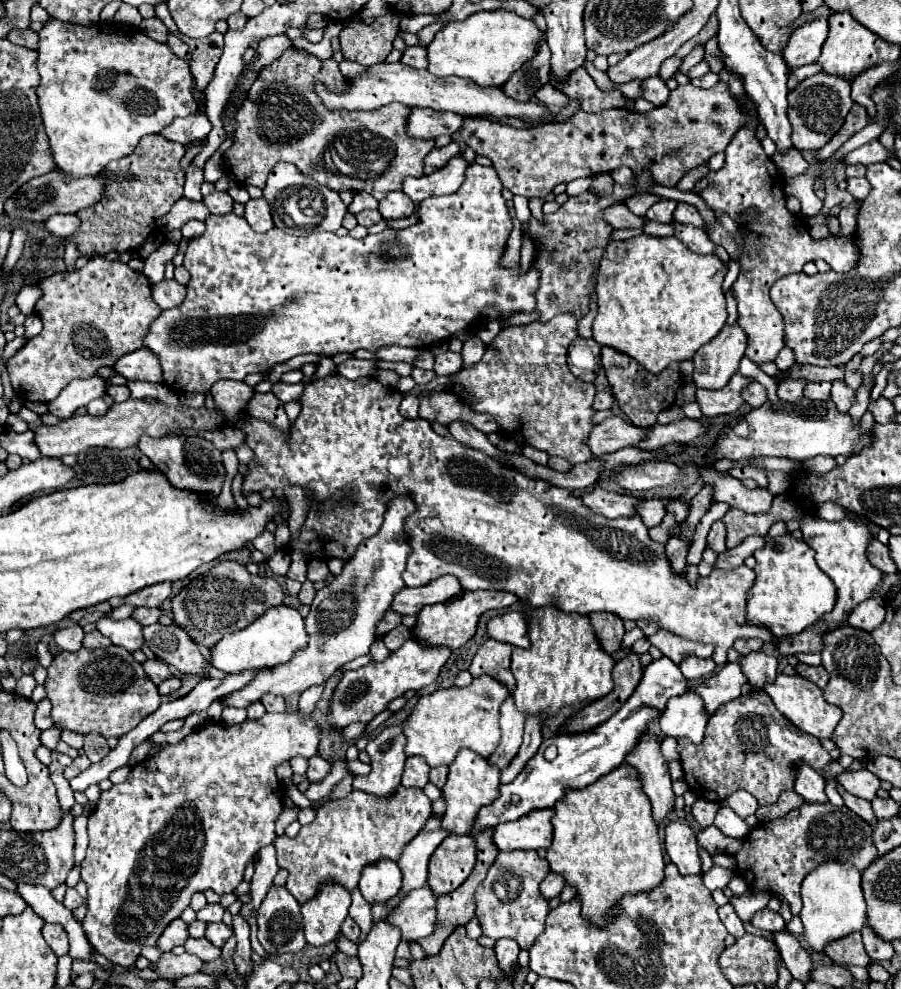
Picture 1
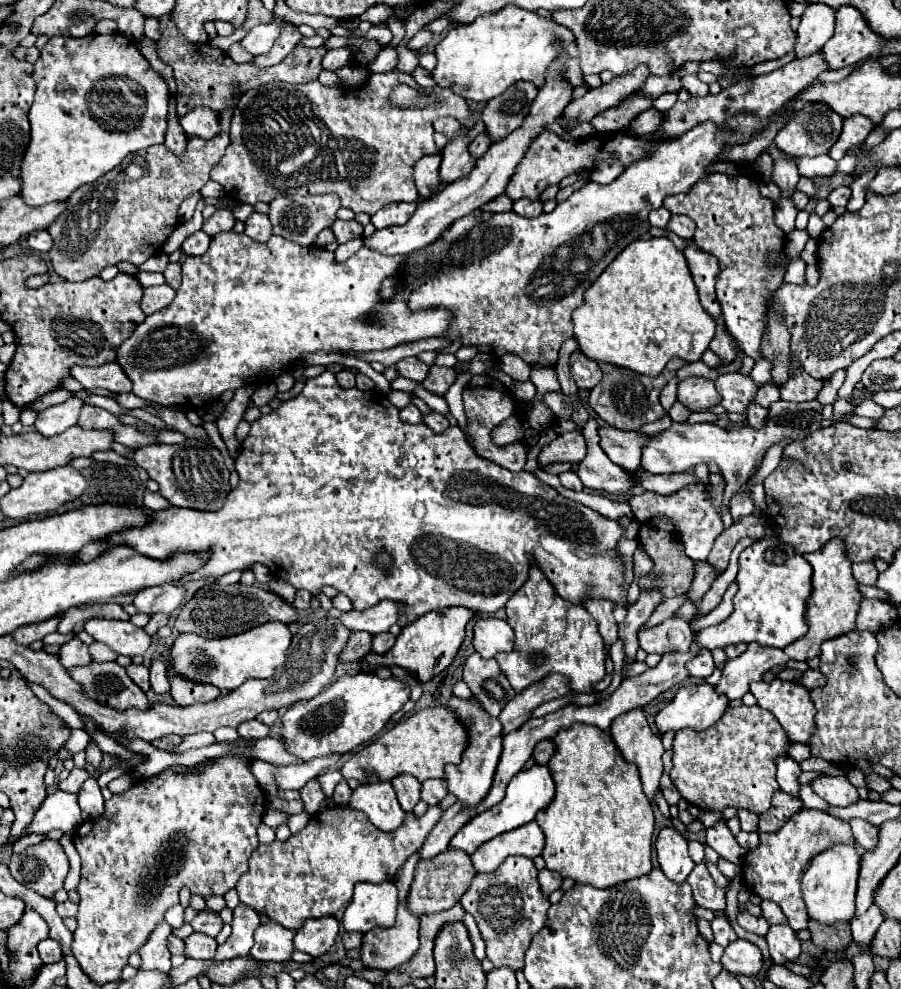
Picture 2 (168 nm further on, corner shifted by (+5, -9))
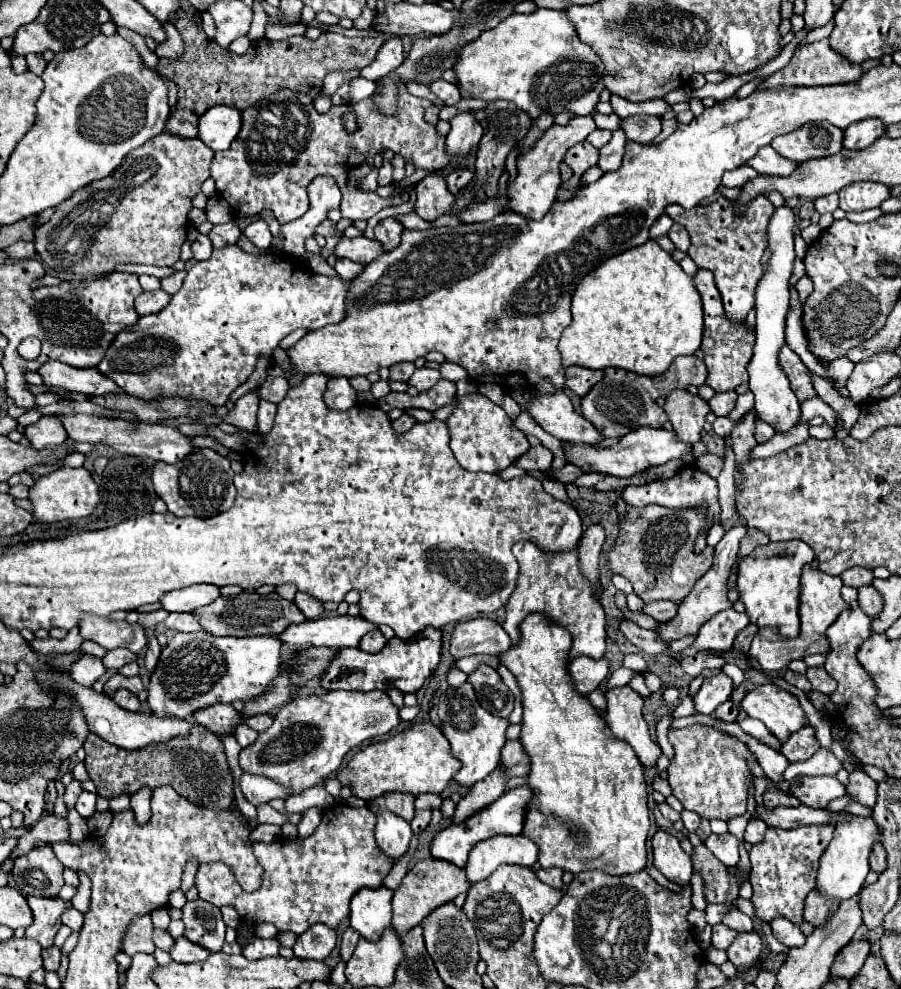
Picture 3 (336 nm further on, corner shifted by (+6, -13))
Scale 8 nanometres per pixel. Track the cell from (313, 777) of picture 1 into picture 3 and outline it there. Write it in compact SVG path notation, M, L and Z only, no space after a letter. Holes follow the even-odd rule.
M317 807L307 809L307 811L301 815L301 821L299 821L299 825L297 825L297 827L299 827L299 837L311 835L311 833L317 829L319 821L321 821L321 811L319 811Z

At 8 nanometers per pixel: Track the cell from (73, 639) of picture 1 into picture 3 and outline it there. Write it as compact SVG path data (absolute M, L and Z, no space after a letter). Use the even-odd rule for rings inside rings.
M79 653L79 657L73 661L73 667L69 667L71 679L85 687L91 687L103 673L105 673L105 667L101 659L89 653Z

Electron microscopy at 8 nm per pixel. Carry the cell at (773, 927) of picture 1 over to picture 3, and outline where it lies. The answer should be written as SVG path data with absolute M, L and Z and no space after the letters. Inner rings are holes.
M739 909L729 911L729 913L723 917L723 923L725 923L729 929L737 931L737 933L749 933L749 931L753 931L753 921L751 921L745 913L741 913Z

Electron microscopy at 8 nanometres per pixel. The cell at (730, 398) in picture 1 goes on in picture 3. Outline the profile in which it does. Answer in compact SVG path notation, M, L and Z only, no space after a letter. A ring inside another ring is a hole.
M725 391L725 393L715 393L715 397L709 401L709 405L711 405L715 415L727 415L733 411L735 401L737 401L737 393Z

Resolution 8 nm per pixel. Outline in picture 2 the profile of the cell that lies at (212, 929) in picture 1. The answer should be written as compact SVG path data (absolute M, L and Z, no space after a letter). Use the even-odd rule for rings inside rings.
M192 933L190 937L184 939L184 945L186 945L186 957L190 959L202 959L202 961L208 961L208 959L214 959L216 955L216 939L212 937L206 937L202 933Z

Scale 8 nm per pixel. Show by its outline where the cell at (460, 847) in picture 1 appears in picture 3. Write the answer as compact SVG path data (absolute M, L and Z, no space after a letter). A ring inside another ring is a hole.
M433 857L417 861L413 869L407 871L407 875L403 877L401 885L395 889L393 895L393 929L401 935L403 931L413 929L415 925L419 925L429 911L437 909L437 905L445 905L449 901L453 901L457 895L467 893L471 887L467 873L463 869L457 869L457 865L449 865L449 861L437 861Z

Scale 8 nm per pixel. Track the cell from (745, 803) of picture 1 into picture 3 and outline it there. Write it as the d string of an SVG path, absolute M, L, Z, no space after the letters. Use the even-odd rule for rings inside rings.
M751 819L747 829L745 829L745 841L755 845L755 843L759 843L763 839L765 831L767 831L767 823L763 819Z

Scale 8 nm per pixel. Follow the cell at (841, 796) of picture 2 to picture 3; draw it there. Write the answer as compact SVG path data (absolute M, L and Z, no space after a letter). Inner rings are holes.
M795 777L791 781L789 793L797 797L803 805L825 807L829 801L845 795L845 787L835 777Z

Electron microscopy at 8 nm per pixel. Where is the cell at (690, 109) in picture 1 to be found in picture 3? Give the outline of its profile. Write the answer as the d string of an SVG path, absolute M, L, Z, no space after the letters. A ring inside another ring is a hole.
M821 39L815 43L801 43L793 57L791 63L787 67L783 67L781 71L773 73L771 77L763 79L757 91L765 91L765 89L775 89L775 87L785 87L785 85L795 85L795 87L817 87L817 85L835 85L835 83L849 83L849 81L857 81L863 75L859 65L849 65L849 61L845 57L841 57L839 53L835 53L829 45L829 39Z

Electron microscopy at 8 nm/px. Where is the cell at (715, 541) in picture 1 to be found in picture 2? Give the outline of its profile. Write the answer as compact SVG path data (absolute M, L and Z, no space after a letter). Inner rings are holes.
M704 483L686 485L678 493L672 493L672 495L660 495L660 493L644 491L640 495L634 495L628 503L632 507L636 521L648 521L650 517L656 517L656 515L670 517L670 521L674 521L674 525L676 525L676 529L684 541L686 555L694 561L704 561L712 549L714 539L724 531L722 517L716 511L716 507L712 505L712 497L710 497L708 487Z

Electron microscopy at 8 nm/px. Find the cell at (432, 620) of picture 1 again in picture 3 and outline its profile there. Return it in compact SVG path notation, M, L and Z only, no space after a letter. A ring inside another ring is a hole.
M423 629L411 639L399 639L399 637L389 639L385 649L379 653L365 653L359 647L341 649L341 653L331 661L321 685L327 691L333 691L333 689L385 691L389 687L397 687L403 693L415 693L441 663L441 637L443 637L441 629Z

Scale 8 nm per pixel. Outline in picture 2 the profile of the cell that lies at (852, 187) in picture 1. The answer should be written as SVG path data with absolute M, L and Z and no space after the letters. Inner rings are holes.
M836 187L834 191L830 191L830 195L826 199L828 199L830 207L840 207L840 205L844 207L850 199L850 189L848 187Z

